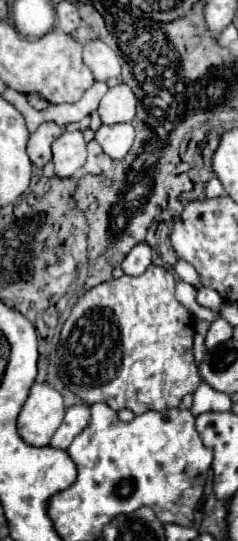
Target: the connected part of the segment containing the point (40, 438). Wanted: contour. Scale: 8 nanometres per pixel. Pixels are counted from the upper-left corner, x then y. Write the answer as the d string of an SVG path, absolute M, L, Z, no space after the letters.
M35 384L19 414L17 428L27 444L49 446L51 436L63 422L63 416L63 396L49 384Z

